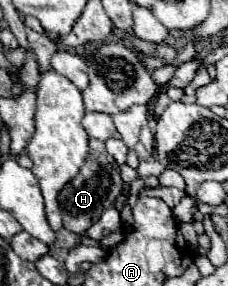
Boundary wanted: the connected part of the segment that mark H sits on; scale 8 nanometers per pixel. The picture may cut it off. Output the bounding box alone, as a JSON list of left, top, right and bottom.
[59,139,123,237]

